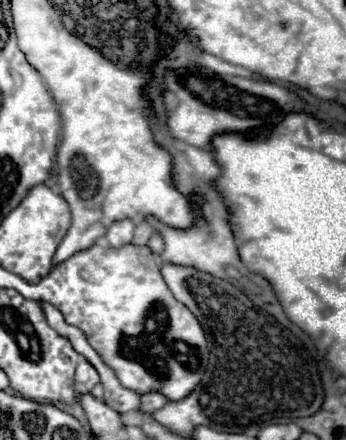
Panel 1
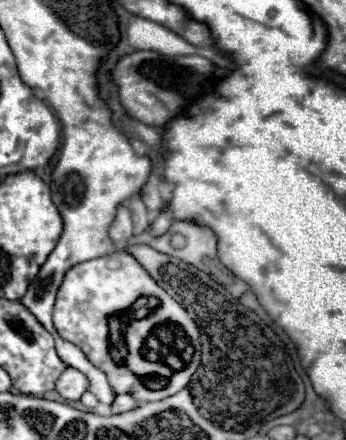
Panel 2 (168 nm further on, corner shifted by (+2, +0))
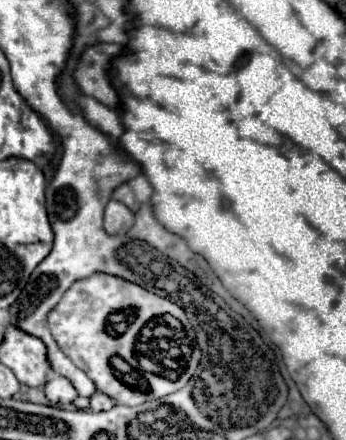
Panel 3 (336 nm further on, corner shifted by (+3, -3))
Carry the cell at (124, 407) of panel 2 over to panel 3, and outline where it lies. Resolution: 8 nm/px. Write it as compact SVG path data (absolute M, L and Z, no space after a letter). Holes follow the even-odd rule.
M93 393L93 395L89 397L89 401L91 401L91 405L89 405L91 411L107 411L107 409L111 409L111 407L115 405L113 399L109 399L109 397L103 395L103 393Z

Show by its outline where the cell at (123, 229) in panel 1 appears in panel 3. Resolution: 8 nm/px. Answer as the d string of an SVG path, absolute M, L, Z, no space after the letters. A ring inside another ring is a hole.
M111 199L105 207L105 231L115 235L119 231L125 231L131 225L133 225L131 209L127 205L123 205L121 201Z

